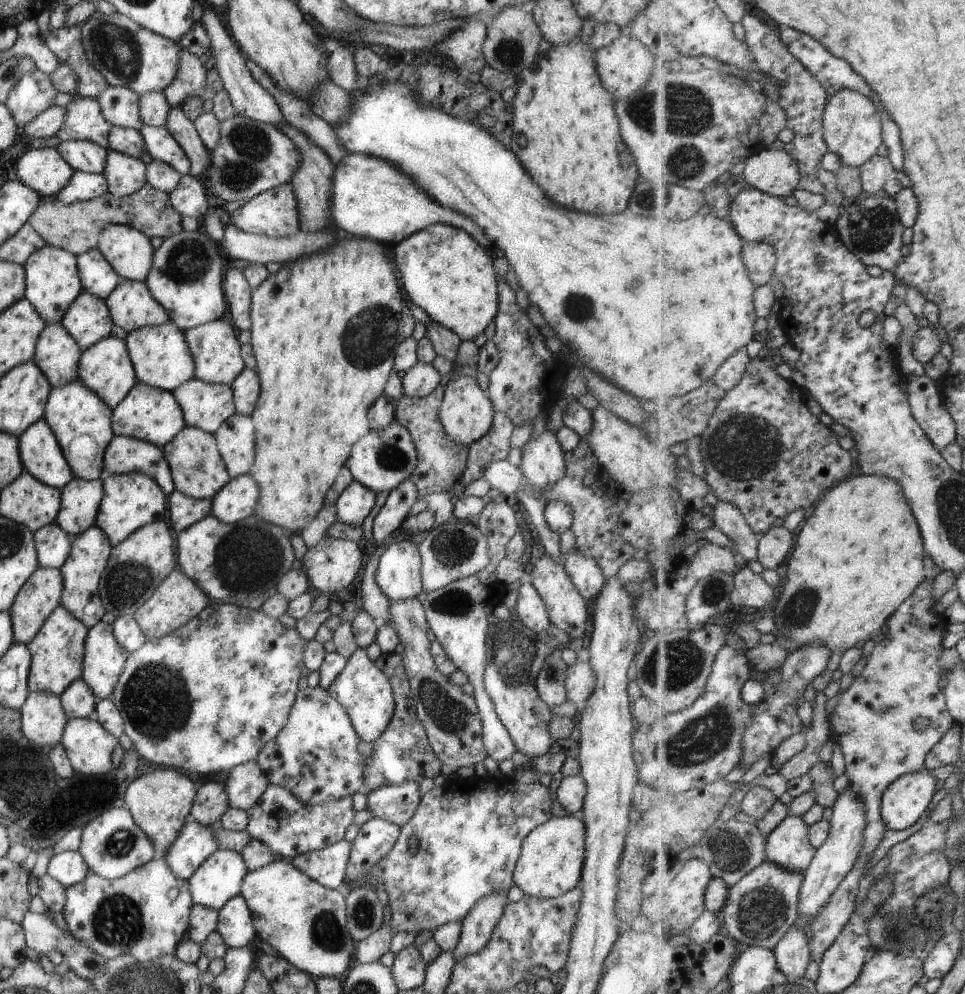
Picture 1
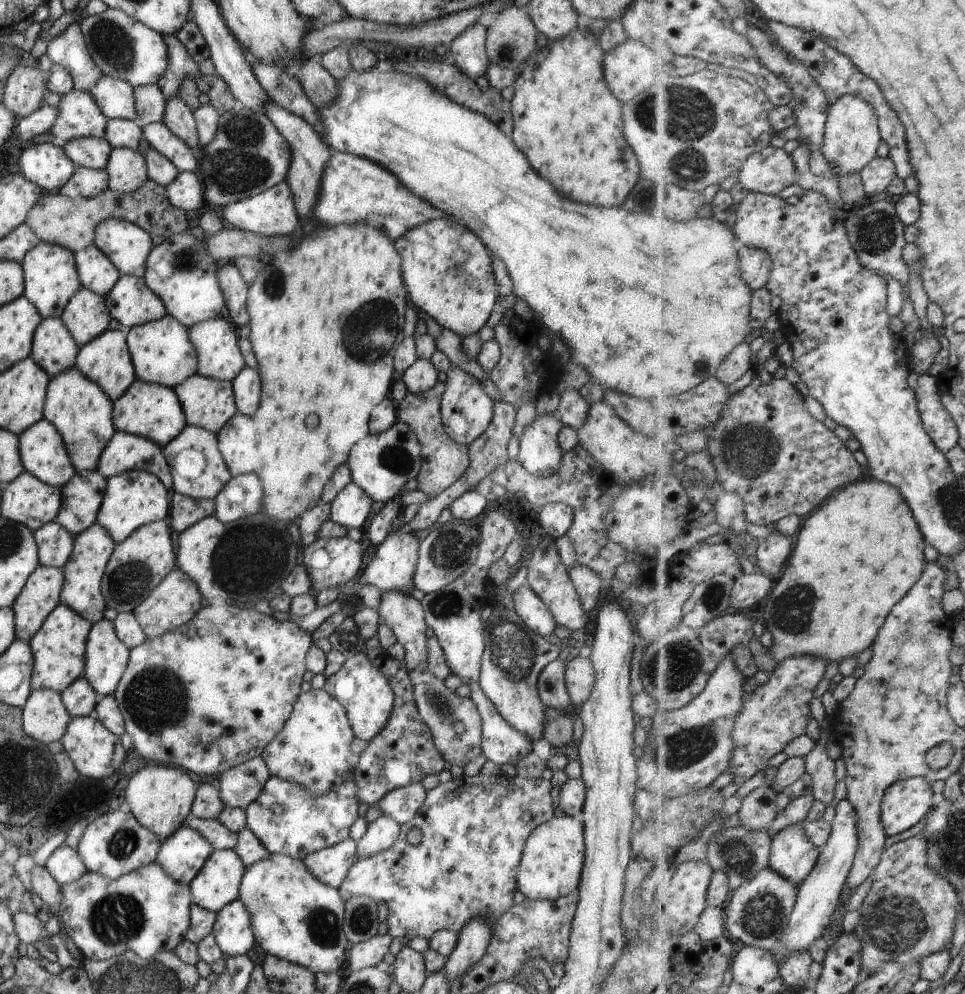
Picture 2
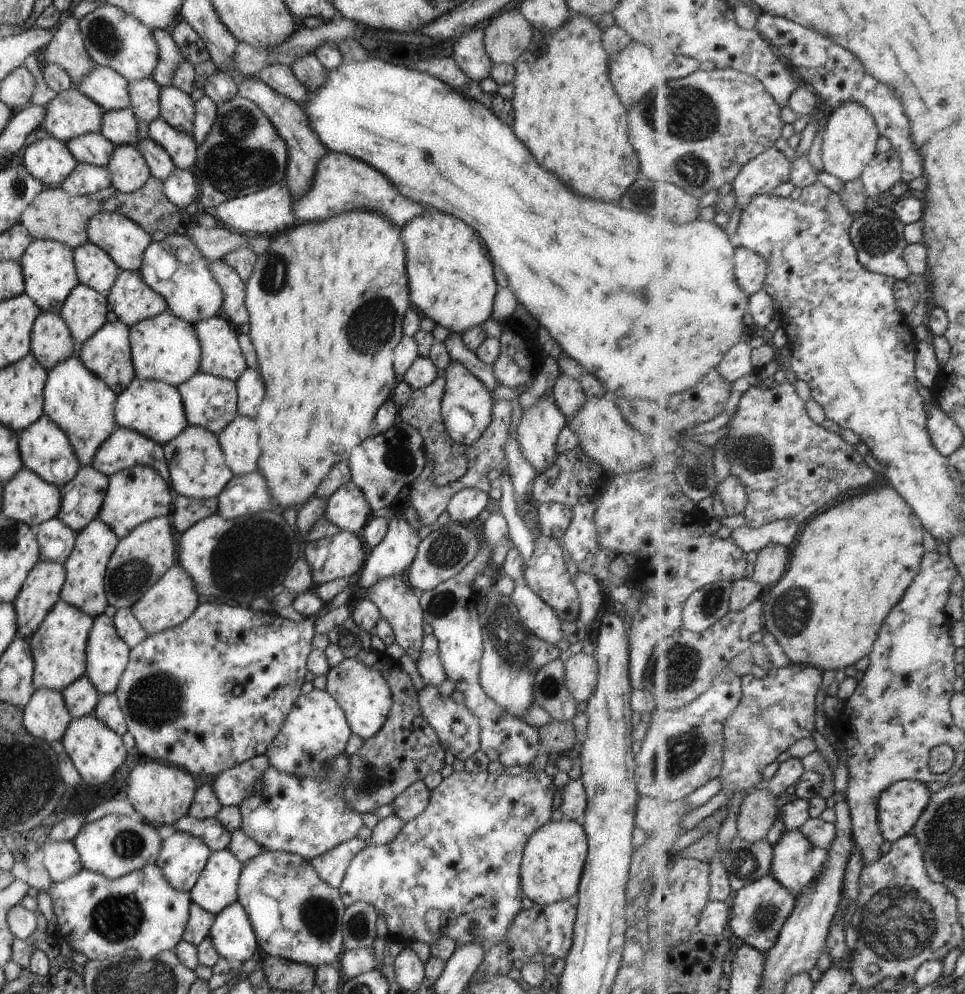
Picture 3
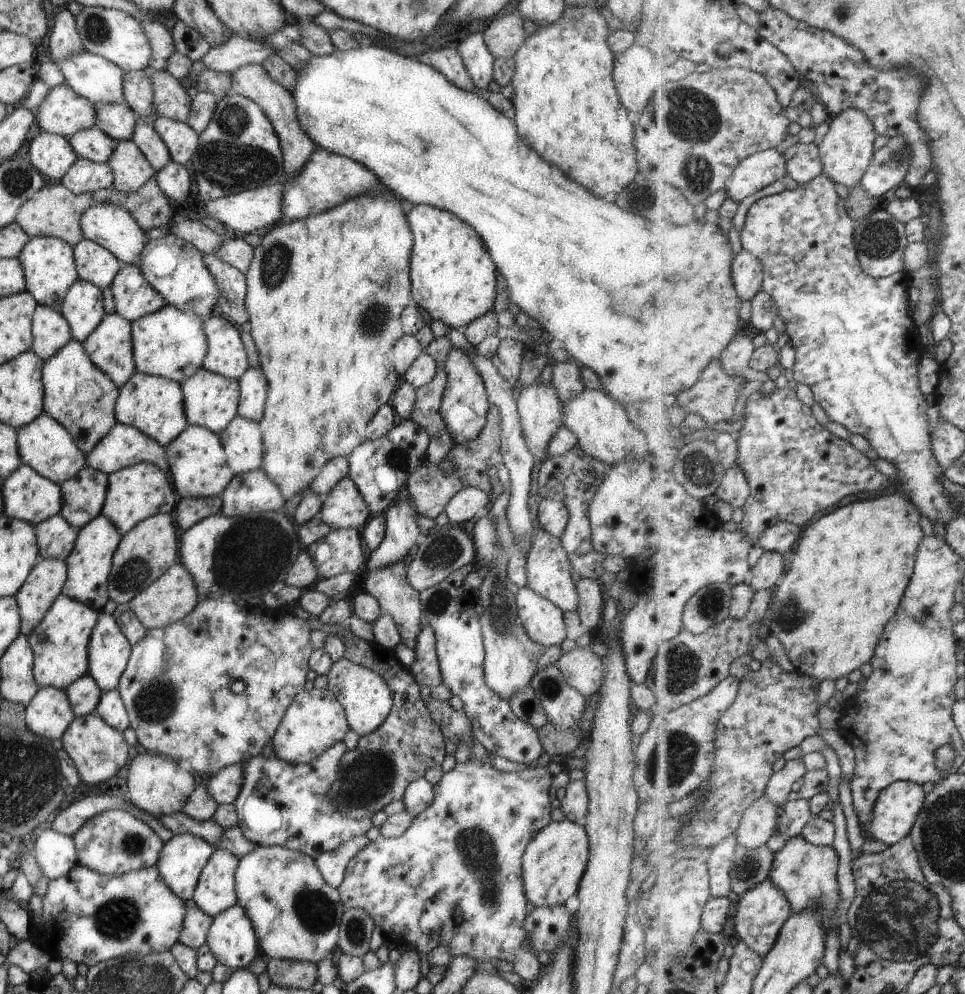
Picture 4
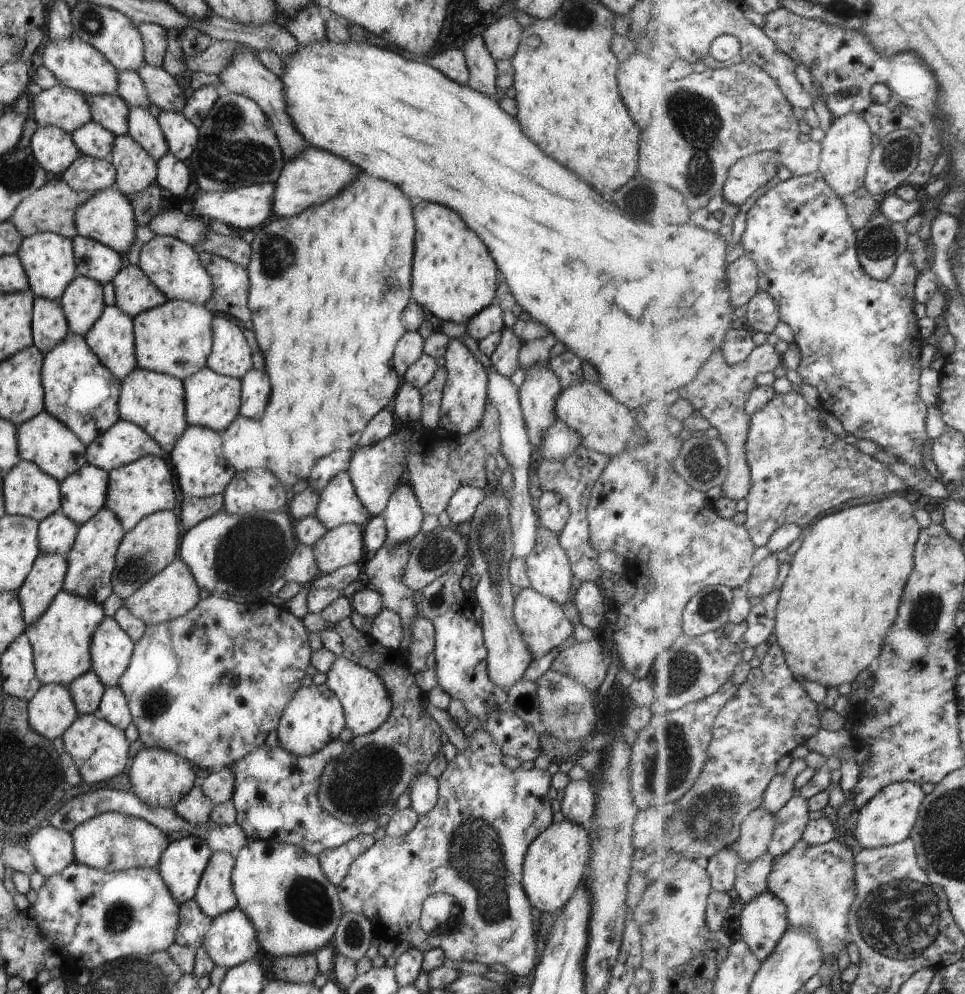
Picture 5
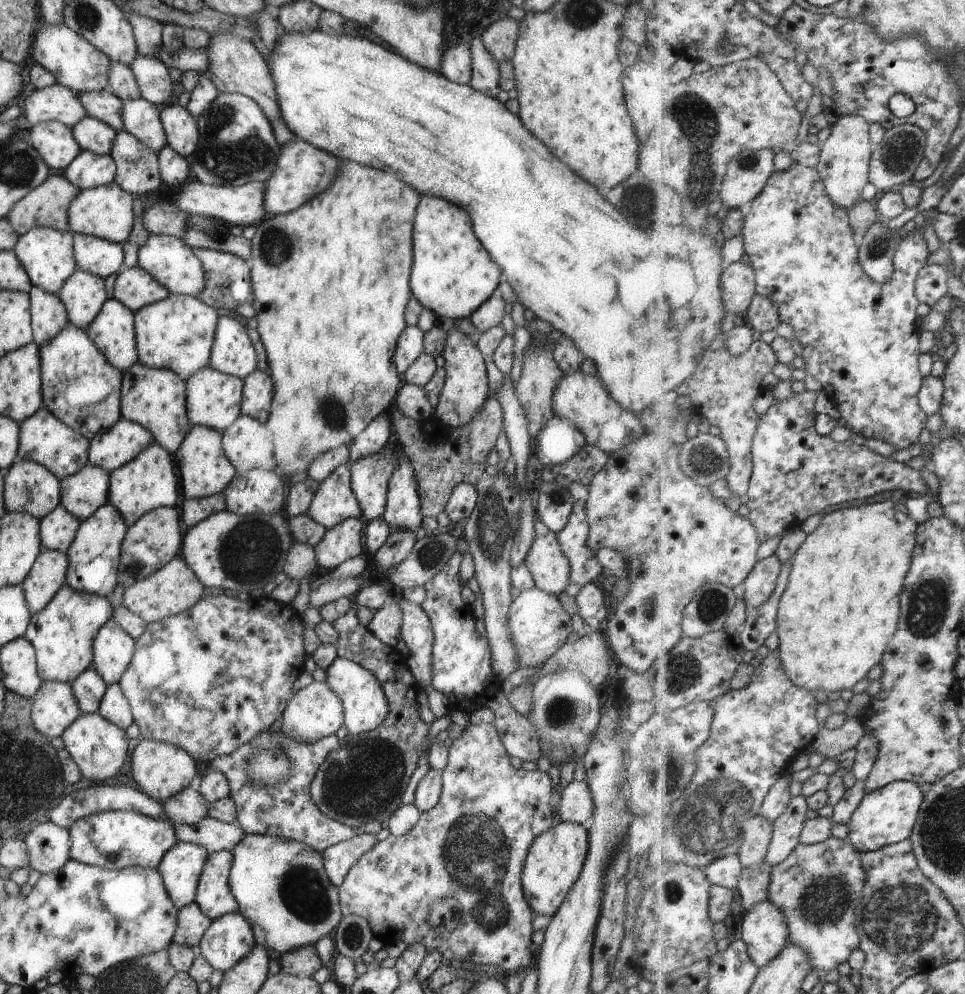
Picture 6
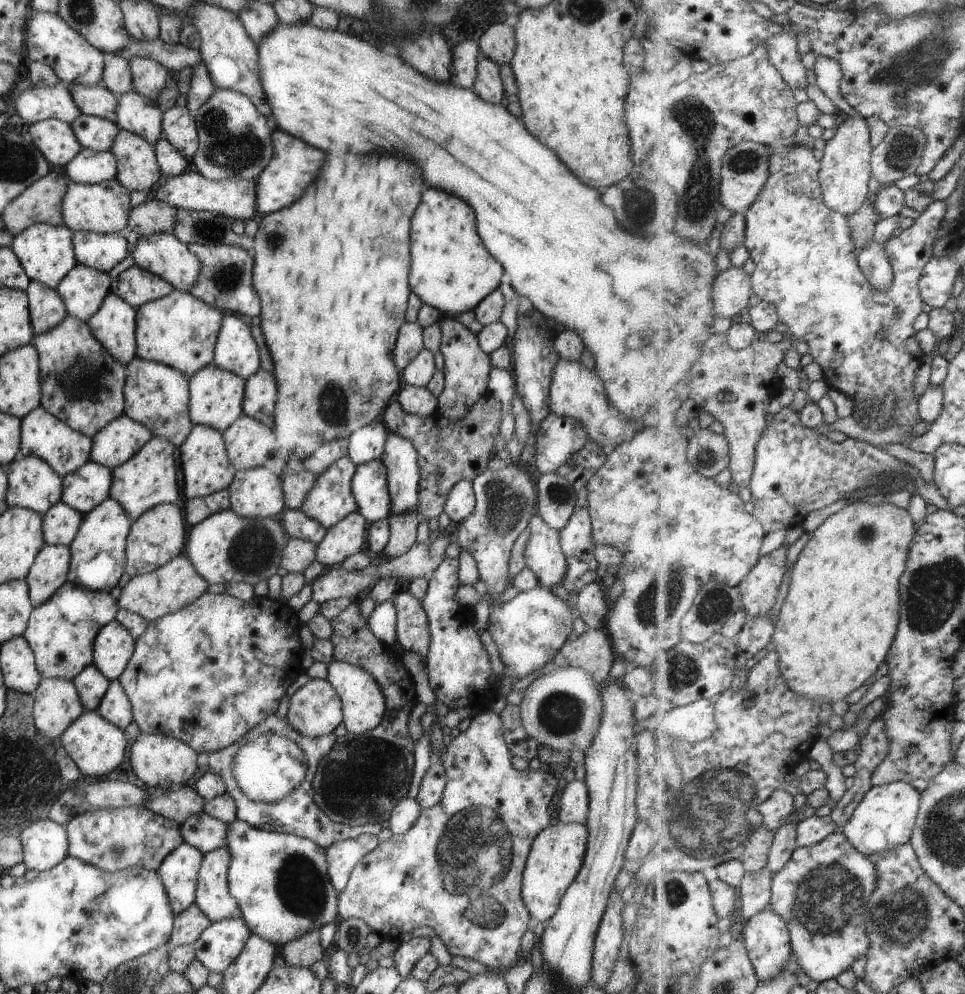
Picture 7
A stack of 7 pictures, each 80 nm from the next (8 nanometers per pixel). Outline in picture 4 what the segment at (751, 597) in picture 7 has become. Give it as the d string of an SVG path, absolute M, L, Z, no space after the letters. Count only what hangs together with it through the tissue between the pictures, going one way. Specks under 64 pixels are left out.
M767 551L752 568L749 584L757 593L773 589L781 582L785 572L785 556L777 552Z

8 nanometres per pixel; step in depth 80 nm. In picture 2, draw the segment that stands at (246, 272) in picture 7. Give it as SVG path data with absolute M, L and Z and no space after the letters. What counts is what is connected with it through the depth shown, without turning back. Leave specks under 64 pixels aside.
M231 264L217 268L215 274L231 323L236 328L245 326L248 324L248 315L245 308L248 284L241 279L237 268L231 266Z

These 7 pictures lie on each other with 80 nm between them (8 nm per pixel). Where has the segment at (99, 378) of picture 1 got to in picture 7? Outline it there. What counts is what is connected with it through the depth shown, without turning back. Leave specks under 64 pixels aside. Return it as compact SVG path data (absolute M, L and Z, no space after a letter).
M109 292L97 312L86 320L93 338L124 365L136 356L135 315L136 309Z

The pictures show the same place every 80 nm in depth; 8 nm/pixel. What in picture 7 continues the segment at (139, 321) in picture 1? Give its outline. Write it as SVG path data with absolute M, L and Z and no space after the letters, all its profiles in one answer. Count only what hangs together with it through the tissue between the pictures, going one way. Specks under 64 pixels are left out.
M133 265L120 272L110 284L110 292L136 309L171 292L174 288L158 276Z

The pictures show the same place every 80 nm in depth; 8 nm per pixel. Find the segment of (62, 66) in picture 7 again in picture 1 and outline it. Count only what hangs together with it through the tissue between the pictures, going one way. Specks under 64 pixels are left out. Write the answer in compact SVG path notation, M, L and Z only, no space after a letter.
M107 84L97 96L101 114L106 122L121 128L133 128L139 131L142 123L139 118L139 95L127 86Z

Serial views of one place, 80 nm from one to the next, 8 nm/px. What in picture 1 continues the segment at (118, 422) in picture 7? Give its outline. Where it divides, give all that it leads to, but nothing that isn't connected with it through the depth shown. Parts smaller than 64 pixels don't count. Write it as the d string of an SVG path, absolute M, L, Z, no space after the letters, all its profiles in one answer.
M114 435L103 452L99 479L131 472L141 472L155 480L165 495L174 491L167 462L159 447L145 440Z

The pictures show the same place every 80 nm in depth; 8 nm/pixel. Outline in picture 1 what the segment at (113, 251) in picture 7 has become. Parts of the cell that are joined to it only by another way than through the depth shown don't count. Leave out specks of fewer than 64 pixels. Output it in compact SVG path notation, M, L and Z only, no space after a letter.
M96 247L76 257L76 268L82 290L103 300L121 280Z

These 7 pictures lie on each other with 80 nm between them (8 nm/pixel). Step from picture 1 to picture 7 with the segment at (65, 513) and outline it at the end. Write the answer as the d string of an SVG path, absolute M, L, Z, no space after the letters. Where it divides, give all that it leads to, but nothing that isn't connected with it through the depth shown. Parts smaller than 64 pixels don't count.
M87 461L62 478L60 501L86 515L99 502L109 497L110 468Z

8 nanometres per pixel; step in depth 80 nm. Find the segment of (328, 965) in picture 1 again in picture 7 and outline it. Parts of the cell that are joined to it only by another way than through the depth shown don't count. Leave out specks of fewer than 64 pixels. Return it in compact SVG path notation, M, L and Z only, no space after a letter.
M235 819L228 824L226 846L230 861L227 880L229 894L236 900L240 916L251 935L282 948L285 943L298 939L306 932L320 930L329 922L337 923L338 894L327 874L325 849L309 839L287 833L264 831Z

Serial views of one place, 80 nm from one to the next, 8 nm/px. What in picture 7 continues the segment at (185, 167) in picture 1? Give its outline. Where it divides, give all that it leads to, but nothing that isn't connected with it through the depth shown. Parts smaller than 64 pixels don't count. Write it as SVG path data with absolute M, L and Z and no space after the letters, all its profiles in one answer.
M175 105L162 112L162 134L181 156L189 160L198 147L198 134L193 114Z

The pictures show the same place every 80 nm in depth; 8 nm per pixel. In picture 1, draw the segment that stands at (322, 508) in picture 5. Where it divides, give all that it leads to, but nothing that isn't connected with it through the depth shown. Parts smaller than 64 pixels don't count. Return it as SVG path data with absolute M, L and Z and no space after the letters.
M352 481L335 500L335 520L349 526L361 526L373 506L376 494L373 490Z

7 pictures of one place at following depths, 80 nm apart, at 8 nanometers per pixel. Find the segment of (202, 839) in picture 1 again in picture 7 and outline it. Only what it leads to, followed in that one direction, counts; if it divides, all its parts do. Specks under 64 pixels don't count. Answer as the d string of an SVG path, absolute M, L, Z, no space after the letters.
M182 842L163 857L156 873L161 879L173 914L194 903L203 853L198 848Z

